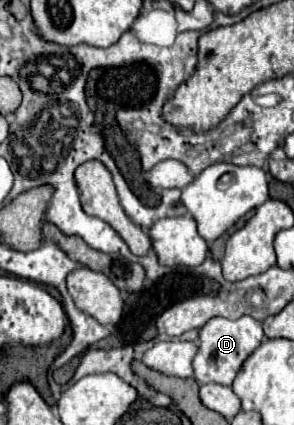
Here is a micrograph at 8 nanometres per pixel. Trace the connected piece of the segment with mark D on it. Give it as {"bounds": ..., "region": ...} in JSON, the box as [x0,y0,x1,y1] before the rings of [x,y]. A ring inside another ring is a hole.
{"bounds":[193,315,263,385],"region":[[[243,315],[241,319],[225,319],[225,317],[213,317],[209,319],[201,331],[199,331],[199,351],[193,359],[193,369],[195,369],[195,379],[199,383],[219,383],[219,385],[231,385],[233,379],[237,377],[241,365],[261,345],[263,341],[263,327],[257,319]]]}

